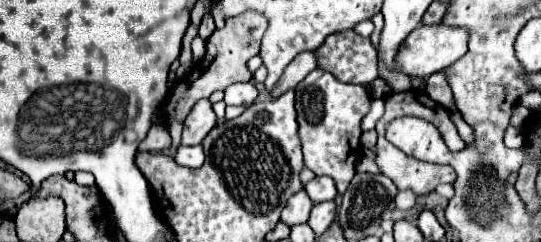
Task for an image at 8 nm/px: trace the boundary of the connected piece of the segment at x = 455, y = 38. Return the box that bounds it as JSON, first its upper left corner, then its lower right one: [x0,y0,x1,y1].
[399,23,467,77]

